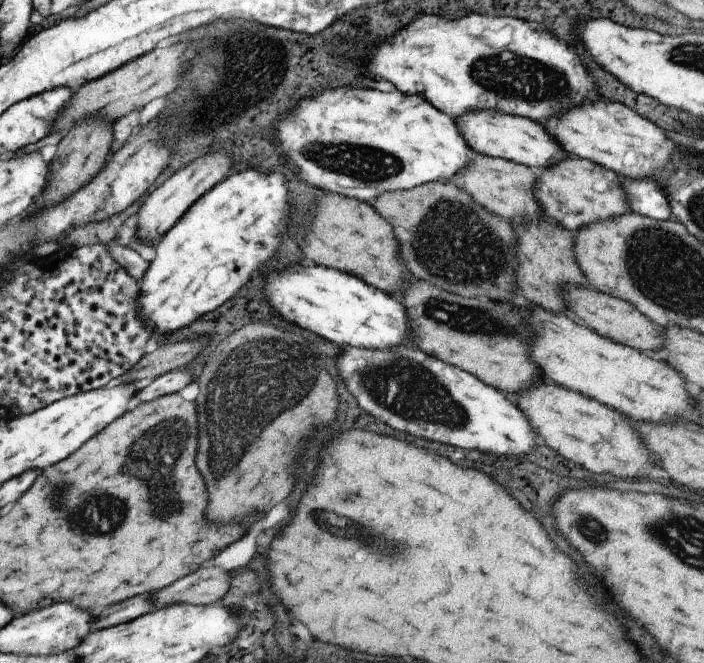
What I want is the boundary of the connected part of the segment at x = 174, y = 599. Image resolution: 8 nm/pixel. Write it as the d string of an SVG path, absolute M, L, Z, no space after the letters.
M218 566L200 568L198 572L152 594L152 608L156 610L168 605L211 605L219 602L228 592L230 581L228 574Z

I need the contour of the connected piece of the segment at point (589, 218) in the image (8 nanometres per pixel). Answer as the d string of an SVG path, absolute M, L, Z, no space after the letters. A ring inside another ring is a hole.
M570 154L559 163L538 171L533 195L540 203L544 214L573 234L578 232L582 225L591 225L596 221L632 212L619 175L613 170L582 160L580 157L574 158Z

